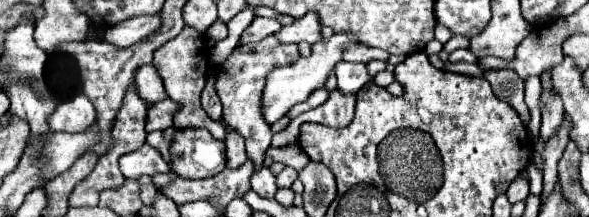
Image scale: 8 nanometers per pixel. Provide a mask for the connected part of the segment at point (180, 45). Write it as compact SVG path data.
M185 26L181 30L181 34L173 40L169 40L167 44L163 44L161 48L155 50L155 56L153 56L153 66L155 70L159 72L163 84L165 84L165 90L169 94L169 98L173 102L179 104L179 112L176 112L173 118L174 127L176 129L181 128L205 128L215 138L219 140L225 140L225 128L211 120L208 114L203 108L201 108L201 102L199 102L199 96L201 96L201 90L205 86L205 76L207 76L207 66L209 66L209 58L205 56L205 50L203 50L203 36L193 30L191 26Z

